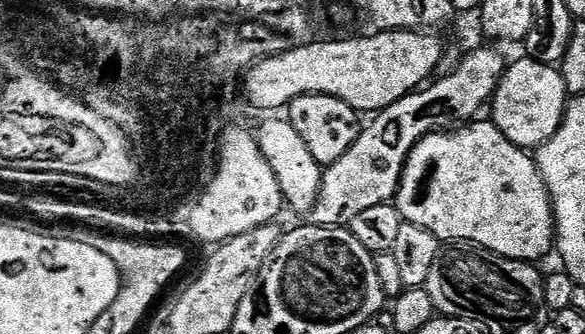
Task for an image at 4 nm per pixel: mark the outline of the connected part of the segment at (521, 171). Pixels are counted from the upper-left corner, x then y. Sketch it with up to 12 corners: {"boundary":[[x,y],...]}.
{"boundary":[[491,120],[426,135],[407,224],[540,263],[556,216],[536,158]]}

